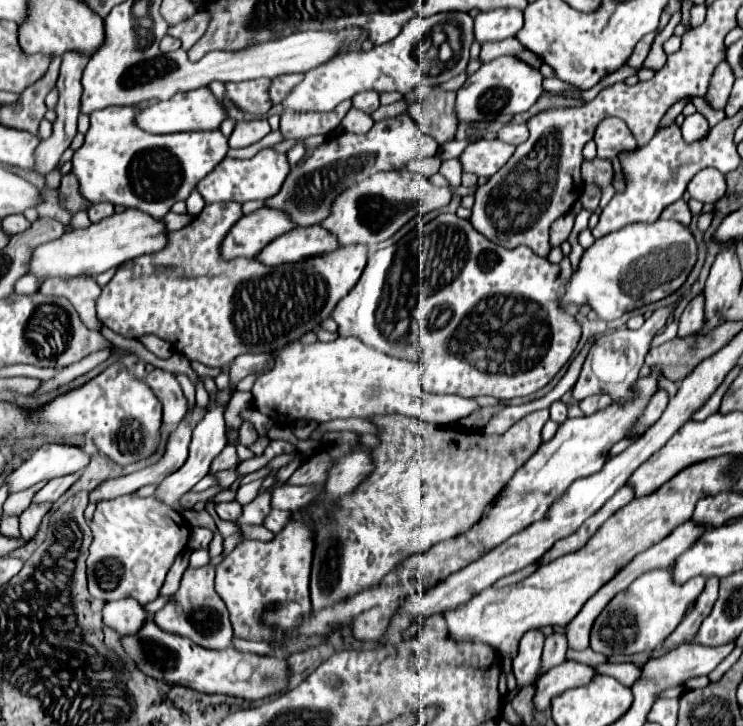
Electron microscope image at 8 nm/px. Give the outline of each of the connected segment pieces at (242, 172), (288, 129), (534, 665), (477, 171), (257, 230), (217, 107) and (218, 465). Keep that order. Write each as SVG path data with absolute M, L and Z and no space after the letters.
M262 149L250 159L224 159L212 173L208 173L198 183L198 191L206 203L216 203L216 201L246 203L252 199L264 201L268 197L274 197L280 191L288 173L290 173L290 163L286 155L276 153L272 149Z
M344 101L334 111L328 111L328 113L312 113L312 115L282 113L280 133L284 139L306 139L312 135L328 135L340 125L340 121L344 119L350 107L352 103Z
M530 629L520 639L518 657L512 663L516 681L518 681L520 687L532 685L536 681L540 657L542 657L542 647L544 647L544 635L542 635L540 629Z
M476 141L466 147L466 151L460 155L462 169L468 173L474 173L478 177L492 177L500 167L506 165L506 161L514 155L514 145L504 141Z
M262 207L234 223L234 227L222 239L220 257L224 261L232 261L236 257L254 257L264 245L294 227L296 225L290 223L290 219L286 219L286 215L280 211Z
M198 87L186 93L176 93L168 101L158 101L150 107L144 107L136 117L138 127L148 133L180 133L180 131L212 131L218 129L226 119L226 107L212 95L210 87Z
M226 445L224 451L210 463L210 473L218 473L222 469L228 469L232 465L238 463L238 457L236 457L236 449L232 445Z

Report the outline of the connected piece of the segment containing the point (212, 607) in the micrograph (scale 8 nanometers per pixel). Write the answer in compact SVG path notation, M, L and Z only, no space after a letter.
M204 565L200 569L186 569L180 589L174 595L174 599L154 615L154 623L166 631L180 637L188 637L196 645L204 649L226 649L232 641L232 625L228 619L226 605L214 591L214 567Z

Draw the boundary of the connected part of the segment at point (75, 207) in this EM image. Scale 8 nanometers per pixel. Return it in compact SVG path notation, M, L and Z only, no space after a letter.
M74 173L62 175L60 189L58 189L58 199L60 199L60 207L70 211L70 213L86 211L92 205L90 201L86 201L86 197L82 197L82 193L78 189L78 179L74 177Z

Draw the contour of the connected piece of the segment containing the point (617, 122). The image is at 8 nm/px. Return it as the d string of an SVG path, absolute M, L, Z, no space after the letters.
M604 119L598 125L598 131L594 135L594 141L598 145L598 157L602 159L614 159L622 149L634 149L636 139L628 125L622 119Z

